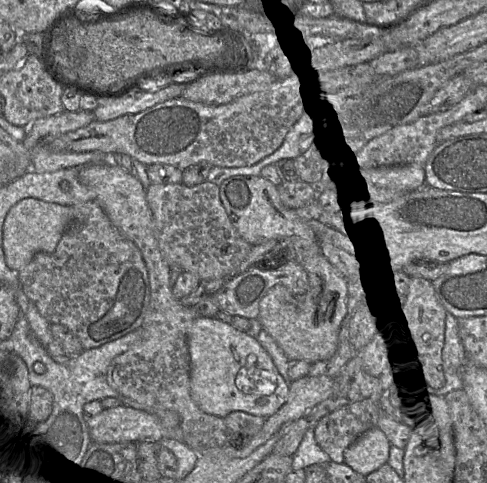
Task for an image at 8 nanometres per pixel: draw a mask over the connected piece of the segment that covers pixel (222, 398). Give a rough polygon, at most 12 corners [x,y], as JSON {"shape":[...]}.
{"shape":[[217,317],[188,333],[204,413],[267,418],[290,384],[256,338]]}

